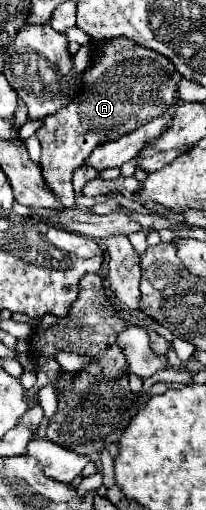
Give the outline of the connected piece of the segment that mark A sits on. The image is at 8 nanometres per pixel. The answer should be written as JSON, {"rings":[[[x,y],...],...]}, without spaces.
{"rings":[[[128,38],[92,40],[88,46],[94,56],[92,64],[82,72],[82,92],[76,94],[66,108],[46,116],[36,130],[42,144],[40,166],[44,180],[66,208],[72,208],[76,200],[72,188],[74,170],[80,168],[96,146],[134,132],[180,100],[178,84],[182,76],[176,74],[176,66],[172,66],[166,56],[156,54],[156,50],[136,46],[136,42],[128,42]]]}

